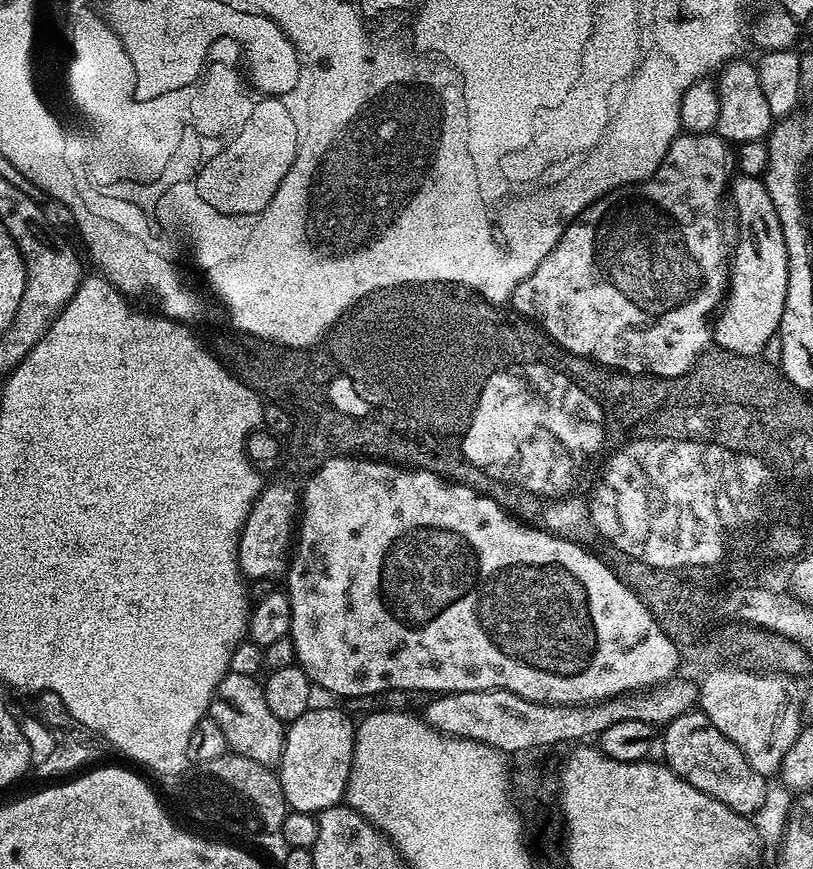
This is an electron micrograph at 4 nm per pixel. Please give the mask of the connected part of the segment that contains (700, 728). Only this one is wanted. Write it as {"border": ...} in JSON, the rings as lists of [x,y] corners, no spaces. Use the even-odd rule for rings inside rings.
{"border":[[[699,710],[683,712],[678,718],[674,718],[670,723],[663,725],[664,732],[664,756],[663,763],[667,764],[673,772],[677,772],[690,786],[702,790],[702,794],[710,794],[722,806],[730,806],[739,816],[751,817],[754,812],[762,806],[763,796],[766,794],[769,785],[766,783],[766,777],[758,774],[750,762],[706,718],[706,714]]]}

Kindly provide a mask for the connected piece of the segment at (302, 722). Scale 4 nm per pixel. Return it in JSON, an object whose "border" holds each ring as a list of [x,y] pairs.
{"border":[[[340,706],[335,708],[309,707],[300,717],[287,725],[284,733],[284,749],[278,761],[278,775],[282,794],[293,812],[319,814],[345,799],[348,779],[352,769],[352,755],[356,745],[356,724],[353,717]]]}

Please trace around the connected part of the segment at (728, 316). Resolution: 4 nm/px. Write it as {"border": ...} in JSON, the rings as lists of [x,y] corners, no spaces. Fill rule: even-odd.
{"border":[[[737,175],[730,185],[730,200],[740,211],[740,241],[730,260],[730,283],[726,299],[714,320],[717,349],[739,356],[761,355],[760,348],[773,343],[780,331],[788,289],[786,242],[768,187],[758,176]]]}

